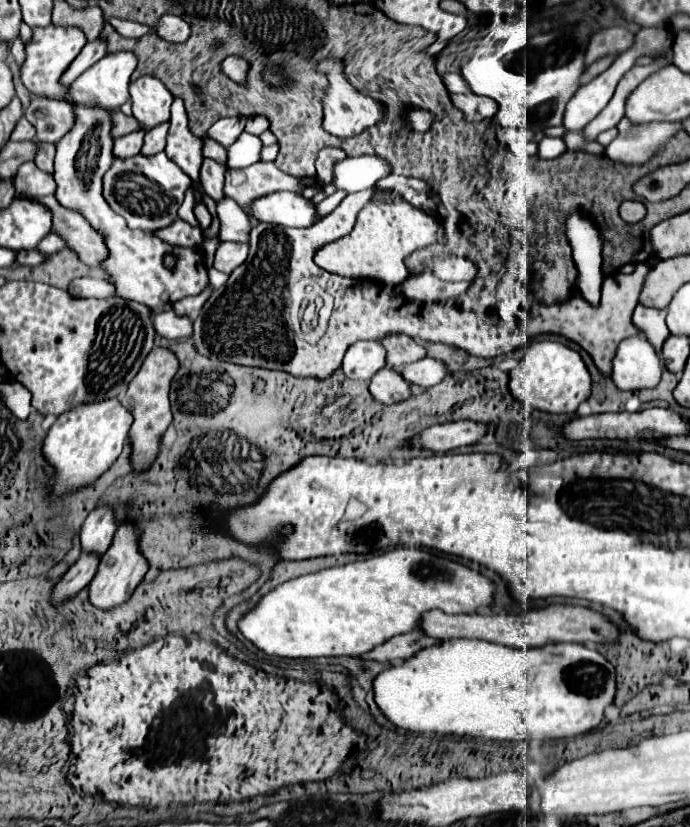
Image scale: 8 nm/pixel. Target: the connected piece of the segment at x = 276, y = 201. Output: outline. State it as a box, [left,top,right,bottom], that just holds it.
[245,192,319,226]

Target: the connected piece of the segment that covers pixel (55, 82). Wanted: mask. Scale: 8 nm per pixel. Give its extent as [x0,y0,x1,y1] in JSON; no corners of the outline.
[21,26,87,100]

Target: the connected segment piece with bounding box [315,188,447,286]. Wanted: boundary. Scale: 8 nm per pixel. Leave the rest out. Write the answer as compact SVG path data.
M375 188L373 198L357 214L353 230L321 248L315 254L315 264L339 276L369 278L389 286L399 286L409 276L405 258L419 248L439 244L443 238L447 238L445 228L431 214L425 214L405 200L387 200L387 194L387 190Z

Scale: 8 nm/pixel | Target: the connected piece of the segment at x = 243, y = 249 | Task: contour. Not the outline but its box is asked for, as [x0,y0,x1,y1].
[215,242,249,274]

